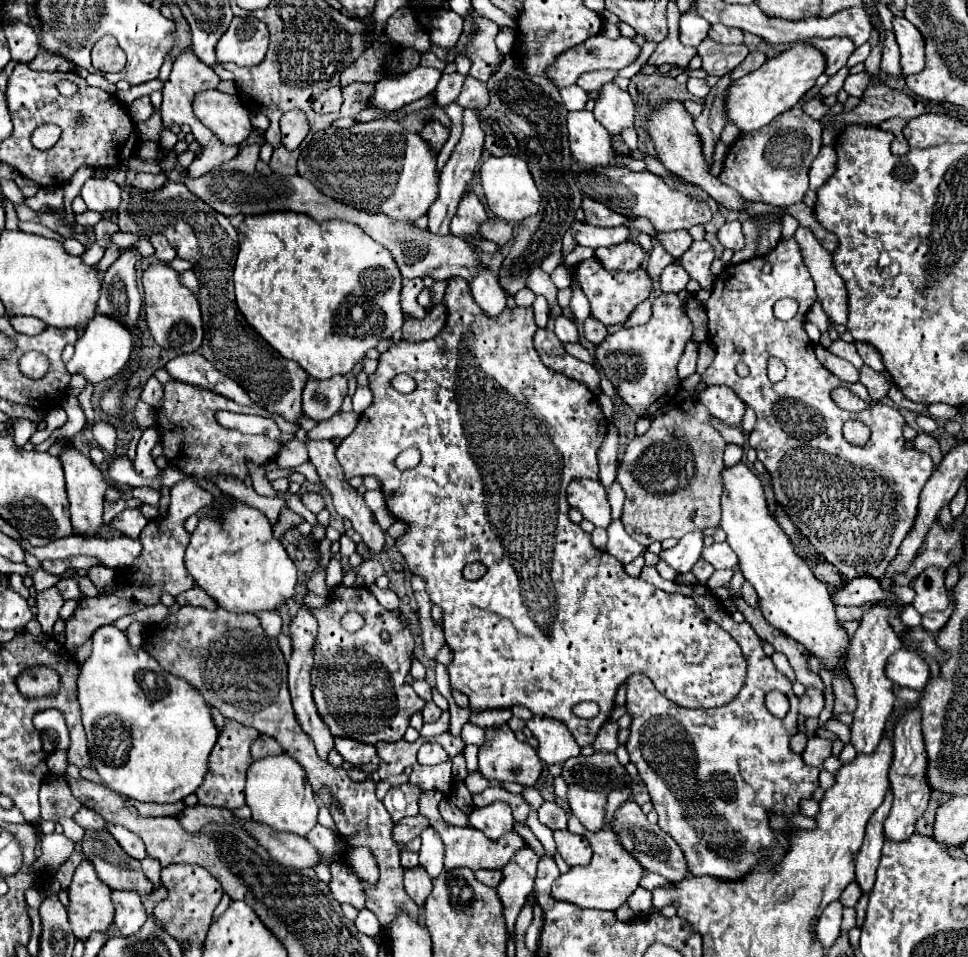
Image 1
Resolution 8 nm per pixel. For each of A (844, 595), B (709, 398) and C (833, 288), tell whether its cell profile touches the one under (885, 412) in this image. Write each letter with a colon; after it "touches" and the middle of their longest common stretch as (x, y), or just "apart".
A: touches (868, 576)
B: touches (732, 390)
C: touches (806, 266)

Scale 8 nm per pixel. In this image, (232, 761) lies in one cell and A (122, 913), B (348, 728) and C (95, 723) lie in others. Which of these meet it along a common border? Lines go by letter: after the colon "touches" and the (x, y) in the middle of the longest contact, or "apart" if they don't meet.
A: apart
B: apart
C: touches (208, 763)

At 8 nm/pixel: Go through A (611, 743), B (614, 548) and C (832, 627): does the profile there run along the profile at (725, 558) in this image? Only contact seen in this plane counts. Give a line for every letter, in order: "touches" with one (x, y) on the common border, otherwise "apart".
A: apart
B: apart
C: touches (734, 552)

